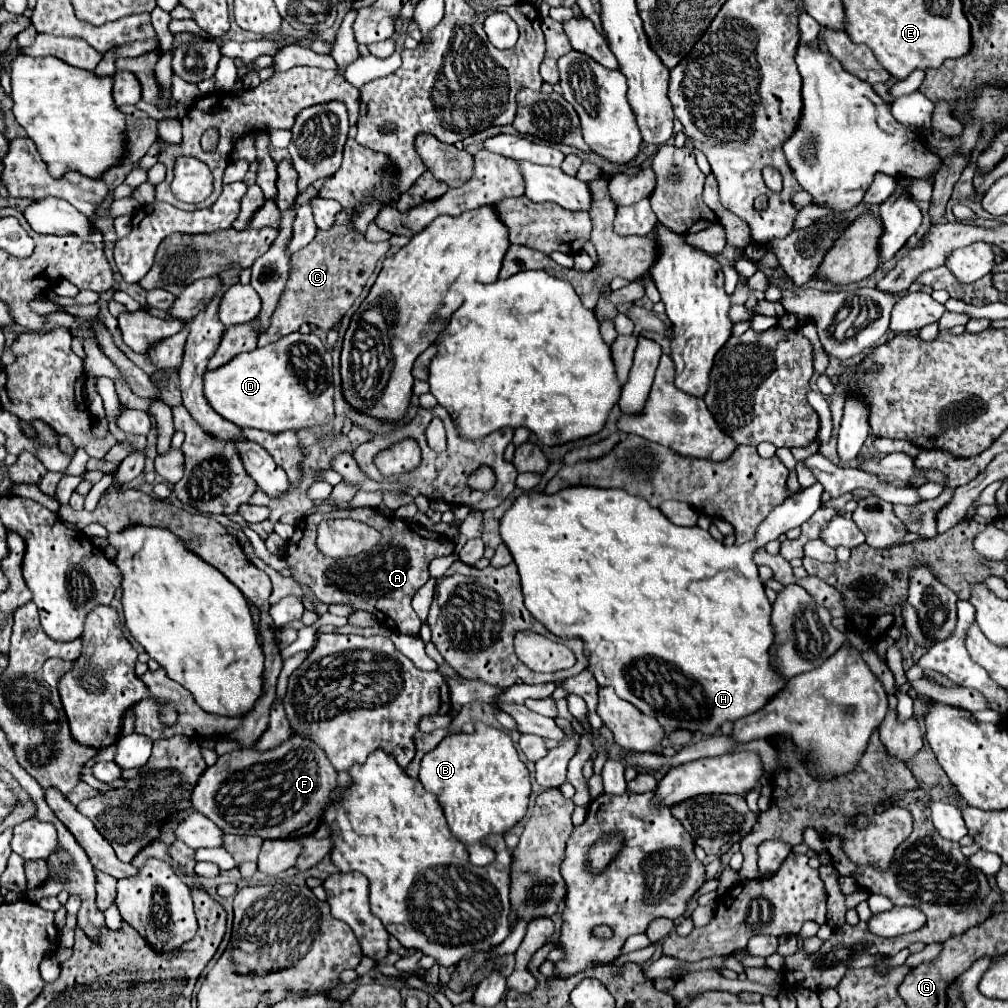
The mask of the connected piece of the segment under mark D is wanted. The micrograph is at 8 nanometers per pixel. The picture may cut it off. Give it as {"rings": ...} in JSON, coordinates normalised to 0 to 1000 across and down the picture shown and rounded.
{"rings":[[[288,330],[266,344],[232,354],[224,364],[204,368],[202,390],[222,416],[272,432],[331,418],[329,354],[312,330]]]}

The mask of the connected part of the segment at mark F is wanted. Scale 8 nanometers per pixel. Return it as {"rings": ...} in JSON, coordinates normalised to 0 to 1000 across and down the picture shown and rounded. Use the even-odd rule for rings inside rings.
{"rings":[[[292,727],[284,737],[266,745],[236,743],[228,749],[220,749],[212,761],[206,761],[206,765],[200,767],[196,781],[192,781],[190,801],[212,814],[222,826],[256,828],[260,832],[298,832],[310,828],[319,818],[319,809],[327,797],[333,769],[323,747],[306,731]]]}

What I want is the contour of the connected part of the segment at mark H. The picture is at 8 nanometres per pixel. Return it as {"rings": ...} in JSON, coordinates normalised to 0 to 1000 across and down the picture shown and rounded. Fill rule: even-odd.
{"rings":[[[810,479],[810,481],[806,481],[806,483],[802,483],[802,485],[798,485],[798,487],[794,487],[792,491],[788,491],[788,493],[782,493],[776,501],[772,501],[756,519],[754,519],[754,523],[752,523],[752,529],[750,529],[750,533],[746,535],[746,537],[742,537],[742,539],[736,539],[734,543],[732,541],[726,541],[726,543],[720,543],[720,541],[716,541],[714,537],[710,537],[702,527],[698,527],[698,525],[694,525],[694,523],[673,523],[673,521],[669,521],[669,519],[665,519],[657,509],[655,509],[655,505],[649,505],[649,503],[645,503],[639,495],[629,495],[627,491],[621,491],[621,487],[613,487],[613,485],[605,485],[605,487],[593,487],[593,483],[565,483],[565,487],[554,487],[554,491],[540,491],[540,489],[532,489],[532,487],[526,487],[526,489],[520,489],[520,491],[516,491],[512,497],[510,497],[510,501],[500,509],[500,513],[498,513],[498,517],[496,517],[496,531],[498,531],[498,535],[500,535],[500,539],[506,543],[506,549],[508,549],[508,553],[510,553],[510,559],[514,561],[514,566],[516,566],[516,574],[518,574],[518,586],[520,586],[520,598],[522,598],[522,604],[536,616],[536,618],[540,618],[550,630],[554,630],[554,632],[571,632],[571,634],[577,634],[579,636],[579,650],[585,654],[585,666],[587,666],[587,670],[591,672],[591,676],[599,682],[599,680],[607,680],[609,684],[611,684],[611,689],[613,691],[617,691],[617,693],[621,693],[621,695],[625,695],[627,699],[631,699],[635,705],[639,705],[639,709],[645,709],[645,711],[651,711],[653,713],[653,717],[659,721],[659,723],[681,723],[681,725],[694,725],[694,727],[698,727],[698,729],[708,729],[710,725],[714,725],[714,721],[716,721],[716,717],[718,715],[732,715],[732,713],[736,713],[736,711],[740,711],[740,709],[744,709],[744,707],[748,707],[748,705],[754,705],[768,689],[772,689],[778,682],[780,682],[780,674],[776,674],[776,670],[772,670],[768,664],[766,664],[766,660],[764,660],[764,642],[766,642],[766,638],[768,638],[768,622],[766,622],[766,618],[764,618],[764,606],[766,606],[766,600],[764,600],[764,596],[762,596],[762,592],[758,590],[758,580],[756,580],[756,576],[754,576],[754,572],[752,572],[752,561],[746,557],[746,551],[748,551],[748,547],[752,547],[752,545],[758,545],[760,543],[760,539],[762,537],[770,537],[774,531],[778,531],[780,527],[784,527],[784,525],[788,525],[788,523],[794,523],[798,517],[802,517],[806,511],[808,511],[808,507],[815,501],[815,497],[813,497],[813,493],[815,493],[815,487],[817,487],[817,483],[813,481],[813,479]]]}

